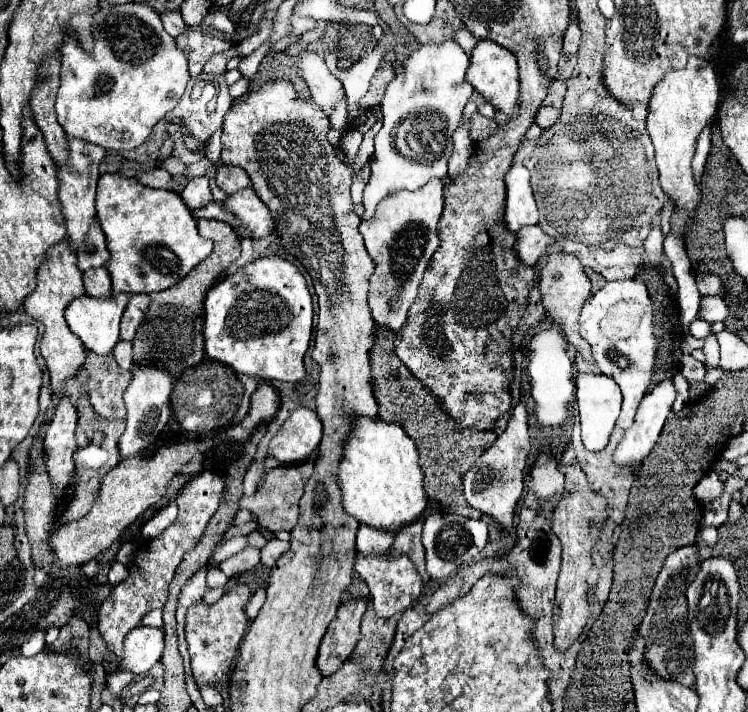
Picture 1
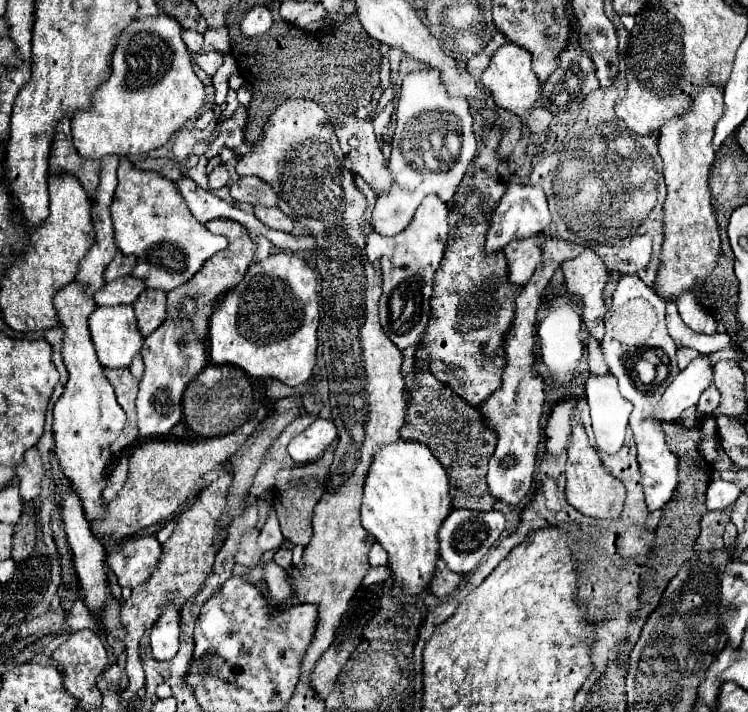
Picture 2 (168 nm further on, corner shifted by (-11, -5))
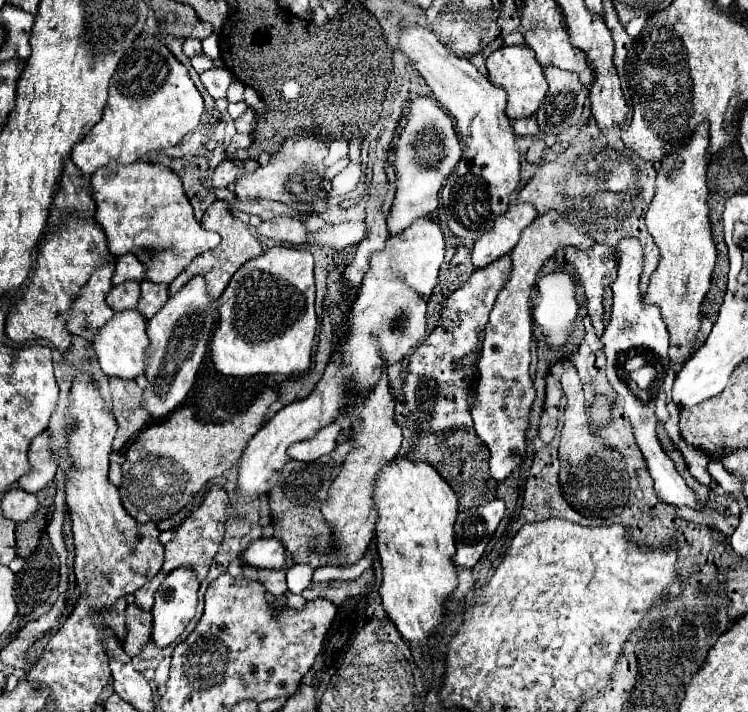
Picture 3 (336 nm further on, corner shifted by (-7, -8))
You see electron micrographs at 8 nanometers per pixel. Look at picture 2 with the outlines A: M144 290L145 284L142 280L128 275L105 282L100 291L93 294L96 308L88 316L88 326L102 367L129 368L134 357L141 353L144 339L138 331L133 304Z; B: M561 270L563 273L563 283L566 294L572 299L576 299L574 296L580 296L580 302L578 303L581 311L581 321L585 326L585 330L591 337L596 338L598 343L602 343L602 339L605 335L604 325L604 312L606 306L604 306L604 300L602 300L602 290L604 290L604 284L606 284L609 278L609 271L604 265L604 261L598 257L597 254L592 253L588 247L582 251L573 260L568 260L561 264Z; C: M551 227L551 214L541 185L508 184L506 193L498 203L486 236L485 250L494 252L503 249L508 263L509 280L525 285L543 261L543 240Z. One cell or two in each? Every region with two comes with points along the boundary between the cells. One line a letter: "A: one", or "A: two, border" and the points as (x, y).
A: two, border (132, 305), (98, 305), (96, 307)
B: one
C: two, border (543, 234), (540, 232), (527, 237), (512, 239), (503, 249)

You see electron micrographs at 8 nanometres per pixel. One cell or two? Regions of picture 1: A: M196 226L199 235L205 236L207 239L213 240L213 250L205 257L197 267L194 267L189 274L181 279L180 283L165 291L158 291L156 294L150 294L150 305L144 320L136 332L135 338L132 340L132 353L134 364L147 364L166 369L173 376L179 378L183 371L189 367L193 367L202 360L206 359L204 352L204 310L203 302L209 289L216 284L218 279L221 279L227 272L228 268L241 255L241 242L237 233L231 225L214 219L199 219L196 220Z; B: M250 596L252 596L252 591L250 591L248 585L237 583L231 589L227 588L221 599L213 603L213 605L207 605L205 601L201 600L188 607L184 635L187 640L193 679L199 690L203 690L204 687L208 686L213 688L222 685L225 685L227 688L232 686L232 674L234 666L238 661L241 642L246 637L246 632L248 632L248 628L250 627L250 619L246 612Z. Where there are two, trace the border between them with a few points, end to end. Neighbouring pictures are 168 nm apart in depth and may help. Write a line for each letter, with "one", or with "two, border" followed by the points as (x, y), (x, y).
A: one
B: one

